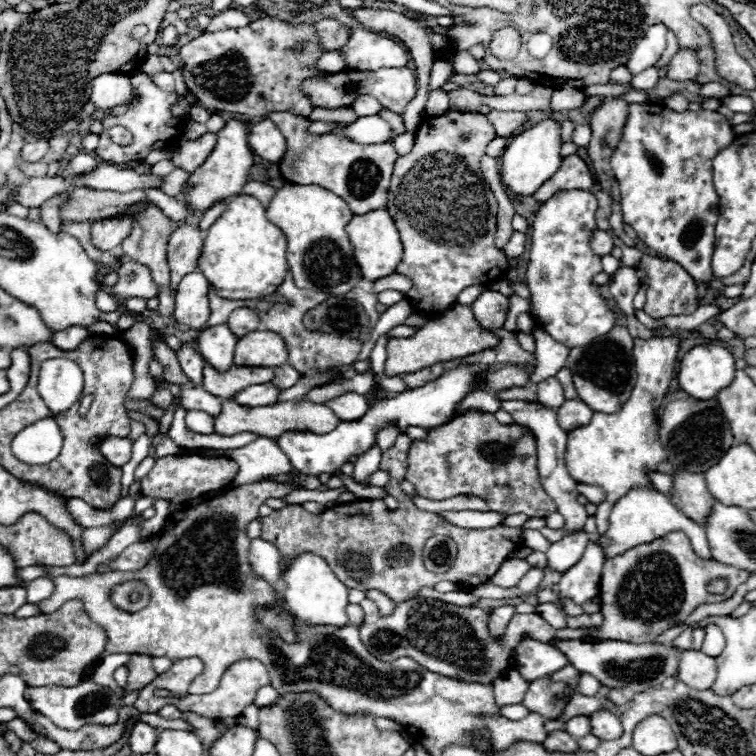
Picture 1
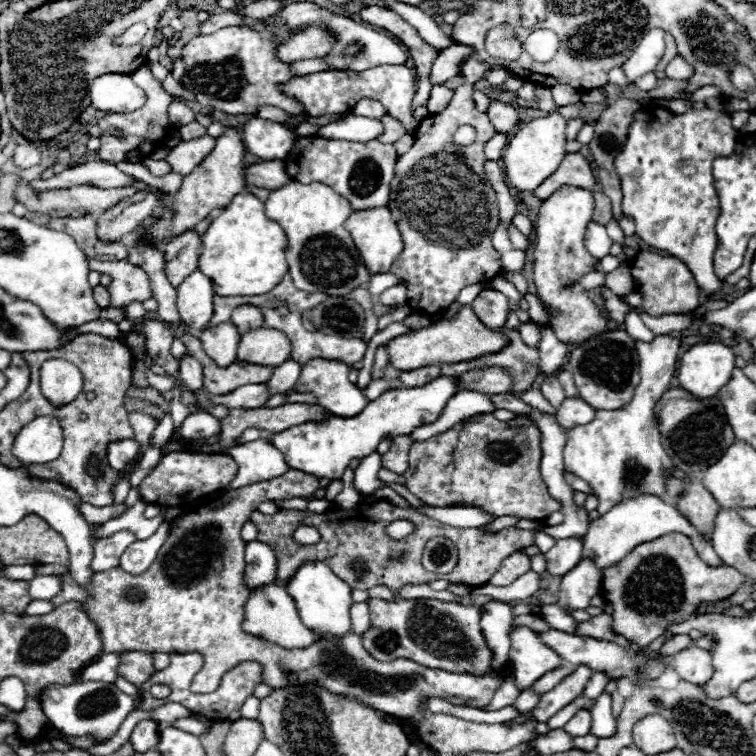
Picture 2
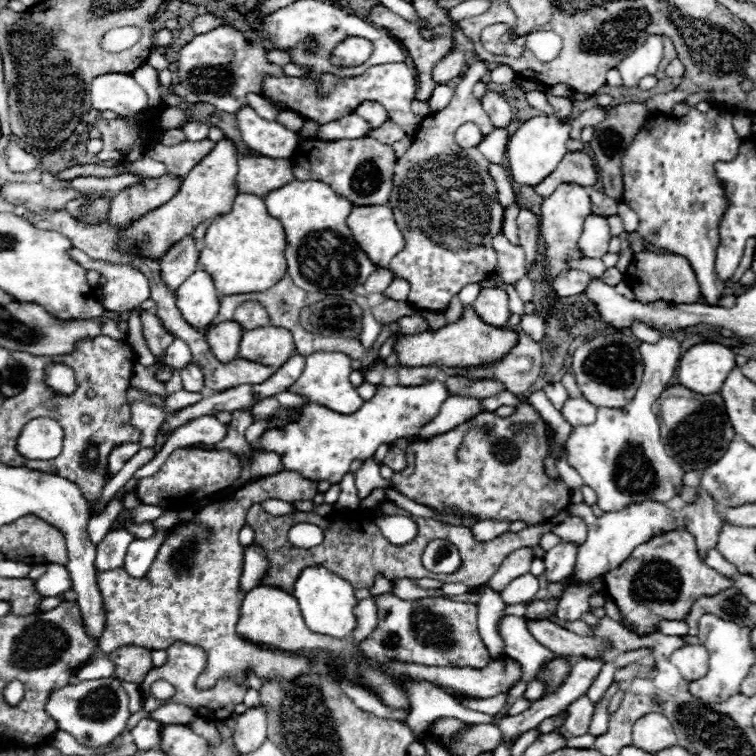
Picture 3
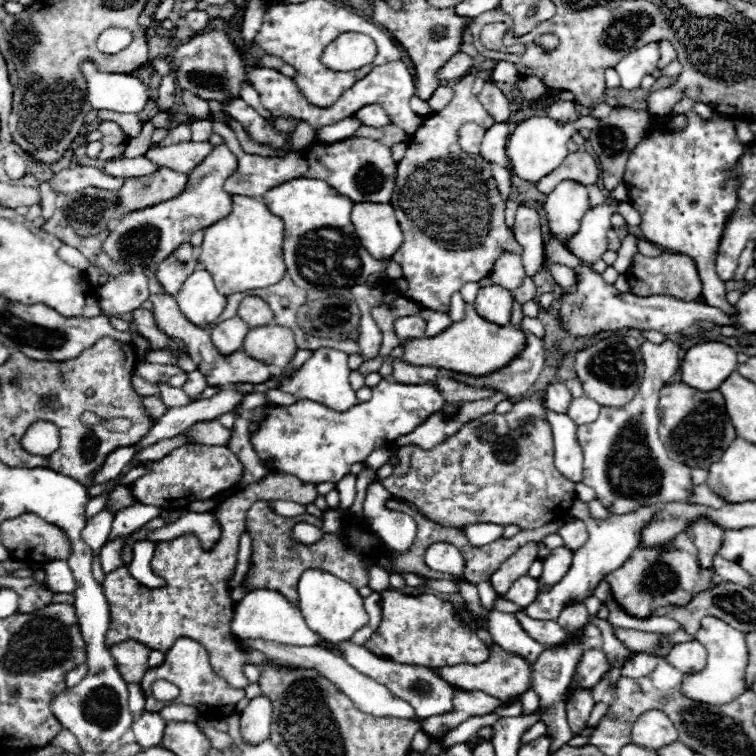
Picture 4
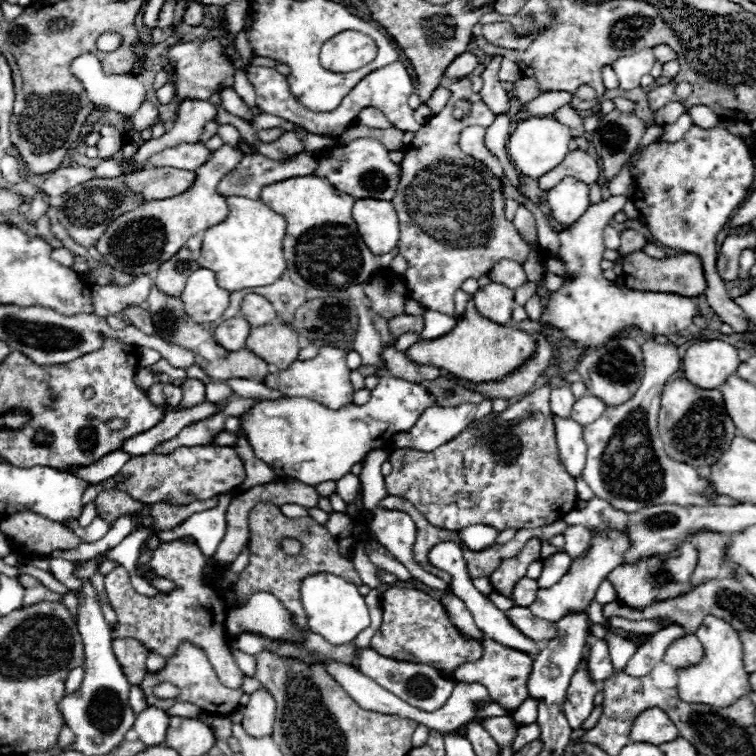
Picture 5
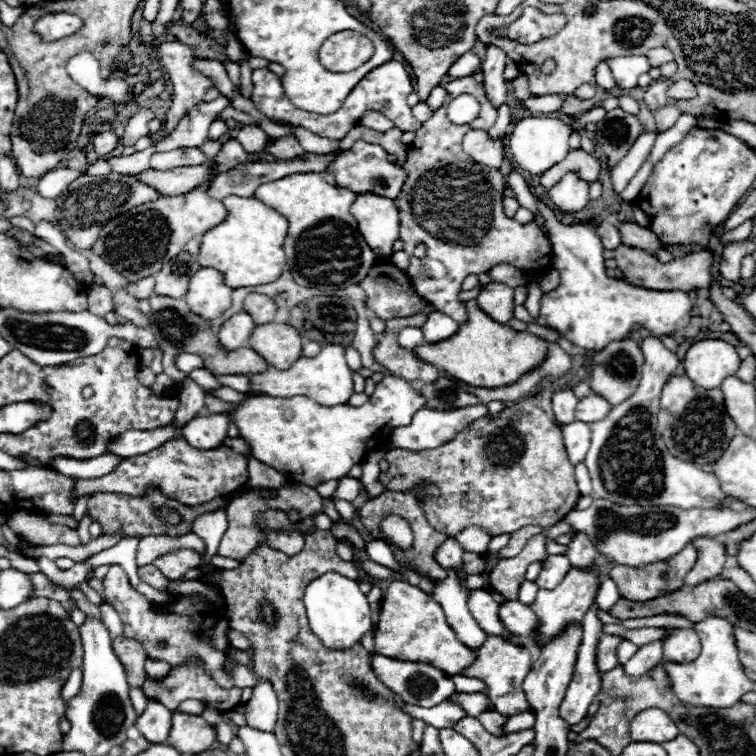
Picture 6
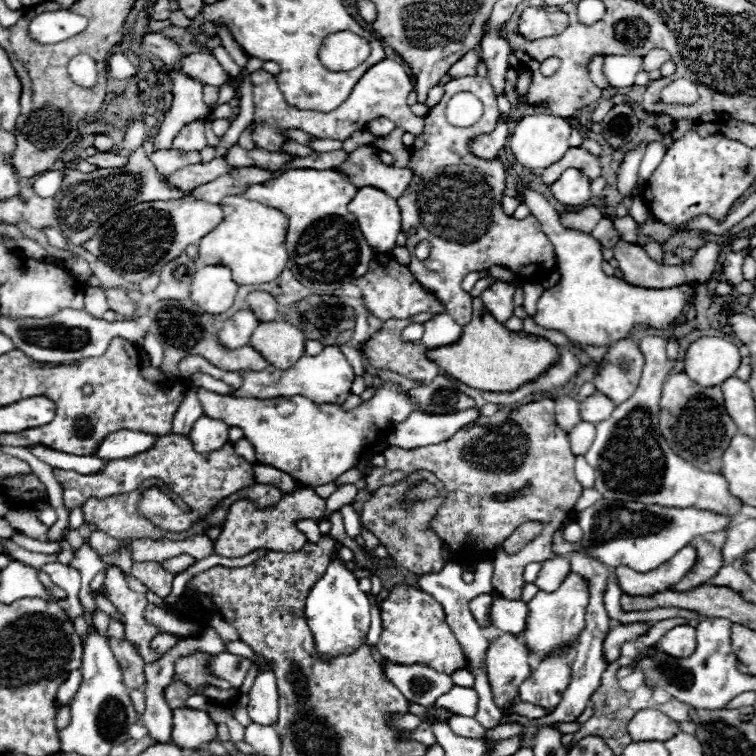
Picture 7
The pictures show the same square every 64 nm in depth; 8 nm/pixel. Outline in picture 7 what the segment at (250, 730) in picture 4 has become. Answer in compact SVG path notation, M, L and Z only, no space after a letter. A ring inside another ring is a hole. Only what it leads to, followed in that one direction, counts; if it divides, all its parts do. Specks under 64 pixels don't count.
M268 670L260 672L254 680L248 698L250 702L246 710L250 720L260 726L272 726L278 718L278 688L274 674Z

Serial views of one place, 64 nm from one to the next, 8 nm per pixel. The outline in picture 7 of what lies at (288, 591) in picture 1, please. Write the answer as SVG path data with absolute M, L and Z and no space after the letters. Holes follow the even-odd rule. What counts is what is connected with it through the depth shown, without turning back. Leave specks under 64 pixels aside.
M334 556L326 574L310 588L306 596L306 620L316 640L318 652L326 656L352 654L358 646L366 644L370 630L370 600L358 588L358 578L342 566L342 560Z

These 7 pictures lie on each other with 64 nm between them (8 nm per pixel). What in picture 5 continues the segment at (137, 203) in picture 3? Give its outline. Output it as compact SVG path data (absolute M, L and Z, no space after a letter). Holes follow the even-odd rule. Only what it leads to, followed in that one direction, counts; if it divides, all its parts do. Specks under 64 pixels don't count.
M148 168L144 172L128 174L124 178L124 184L132 194L142 194L146 200L162 200L178 196L184 190L188 190L194 178L196 178L194 170Z

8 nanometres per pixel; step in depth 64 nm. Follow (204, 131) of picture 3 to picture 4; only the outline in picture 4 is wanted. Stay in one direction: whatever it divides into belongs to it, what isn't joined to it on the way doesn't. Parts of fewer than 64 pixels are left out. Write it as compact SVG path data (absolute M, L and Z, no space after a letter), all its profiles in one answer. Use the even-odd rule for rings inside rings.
M200 120L196 124L192 124L192 140L194 142L206 142L212 134L212 122L208 120Z

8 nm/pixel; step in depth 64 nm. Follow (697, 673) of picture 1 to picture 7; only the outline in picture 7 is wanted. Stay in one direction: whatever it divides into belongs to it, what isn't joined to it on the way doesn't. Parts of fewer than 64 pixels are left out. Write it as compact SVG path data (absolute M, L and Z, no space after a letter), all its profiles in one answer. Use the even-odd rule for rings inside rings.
M676 626L670 632L662 636L658 642L658 648L662 652L668 652L670 656L692 656L696 648L696 628L692 626Z

